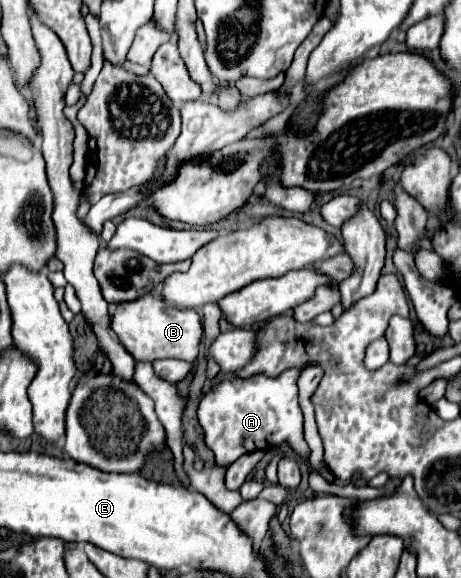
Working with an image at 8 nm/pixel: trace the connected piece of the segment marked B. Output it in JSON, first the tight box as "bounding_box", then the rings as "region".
{"bounding_box":[111,294,201,362],"region":[[[151,294],[141,300],[115,304],[111,310],[111,330],[117,334],[119,342],[135,360],[153,362],[157,358],[177,358],[185,362],[195,362],[199,354],[201,340],[201,322],[195,310],[181,310],[167,306],[165,300],[153,298]]]}

